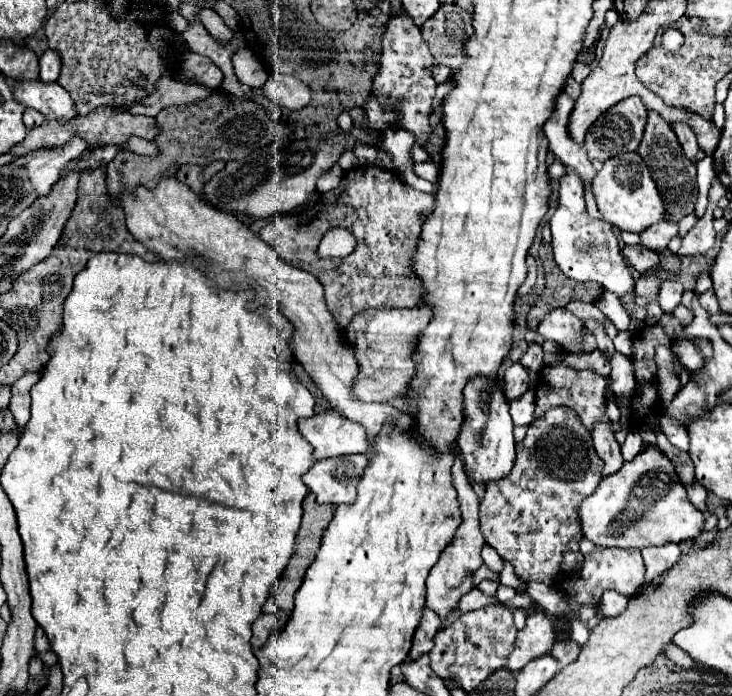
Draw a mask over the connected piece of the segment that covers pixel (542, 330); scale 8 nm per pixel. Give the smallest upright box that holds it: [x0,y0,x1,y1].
[537,307,583,349]

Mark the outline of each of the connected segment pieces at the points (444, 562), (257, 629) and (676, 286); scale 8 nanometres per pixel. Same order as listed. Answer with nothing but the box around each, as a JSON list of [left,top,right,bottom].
[[427,455,485,621],[253,613,277,651],[657,281,683,313]]

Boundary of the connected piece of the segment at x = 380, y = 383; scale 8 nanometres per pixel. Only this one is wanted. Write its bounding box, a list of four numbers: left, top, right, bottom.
[343,307,431,401]

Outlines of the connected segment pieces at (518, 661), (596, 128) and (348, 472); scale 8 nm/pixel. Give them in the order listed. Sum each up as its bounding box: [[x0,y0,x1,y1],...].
[[507,611,555,673],[585,97,647,161],[303,455,367,503]]

